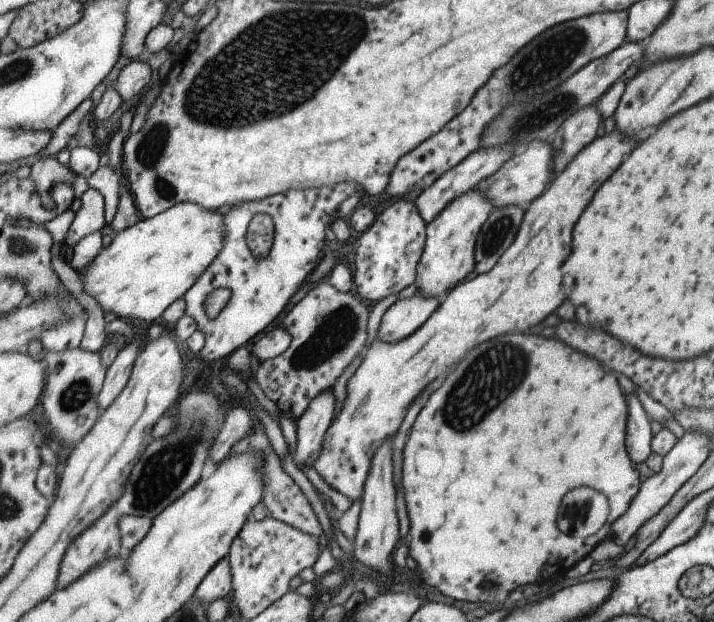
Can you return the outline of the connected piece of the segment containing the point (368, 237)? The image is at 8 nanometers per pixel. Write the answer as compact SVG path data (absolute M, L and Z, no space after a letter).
M397 199L392 205L388 206L372 224L372 227L360 236L360 245L356 250L356 261L354 262L353 286L359 294L369 300L383 300L391 294L397 294L411 284L416 284L417 269L419 261L428 239L428 224L419 214L415 201Z

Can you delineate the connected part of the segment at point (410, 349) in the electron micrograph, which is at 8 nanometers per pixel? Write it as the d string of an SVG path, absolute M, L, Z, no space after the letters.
M620 129L595 139L586 146L570 166L558 174L548 189L527 207L526 215L507 254L503 254L498 265L486 273L477 274L473 279L457 285L444 299L429 321L405 340L396 343L384 343L375 337L366 350L363 362L347 382L347 394L340 413L334 418L324 438L324 445L316 463L312 466L319 476L334 490L345 495L351 501L363 496L367 479L370 477L377 451L388 441L394 439L409 406L419 398L419 394L435 382L439 376L447 376L451 366L461 362L461 358L475 346L491 340L503 332L525 330L537 326L547 316L551 316L567 298L569 292L563 286L563 264L573 252L573 230L579 222L585 208L591 204L595 192L605 184L617 168L623 164L623 156L635 148L635 140L623 138Z

